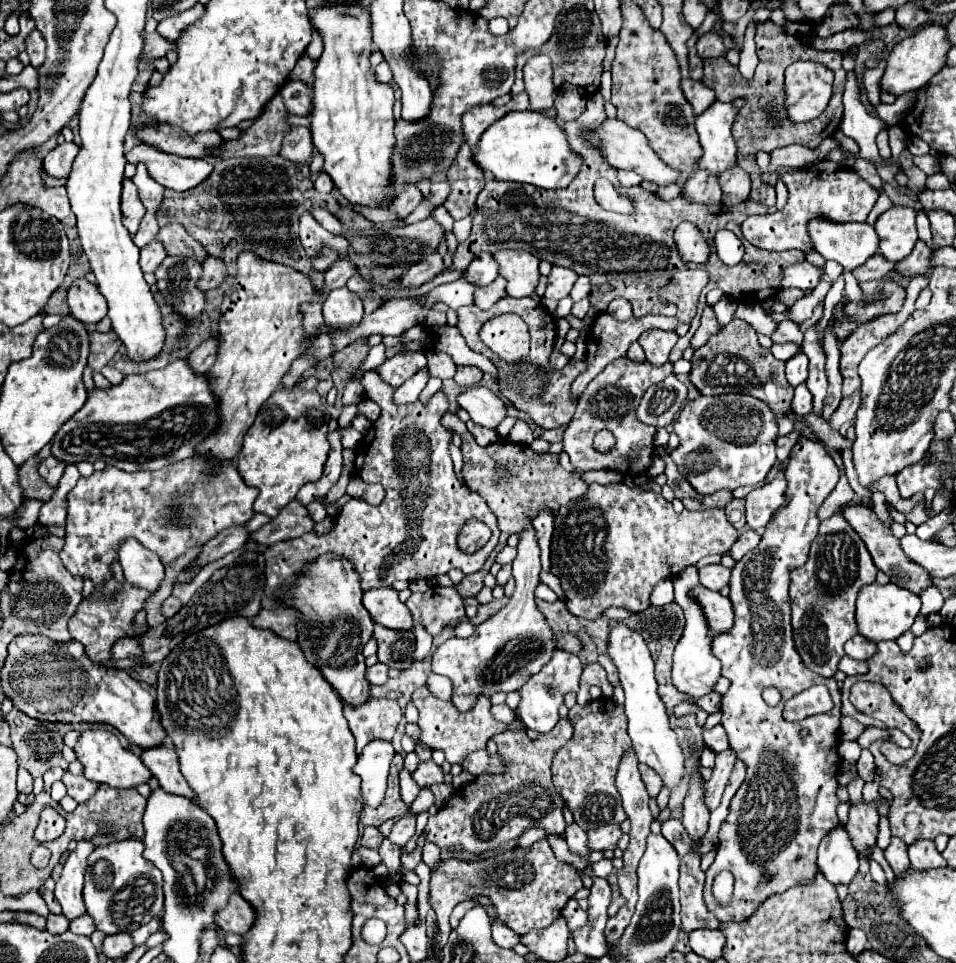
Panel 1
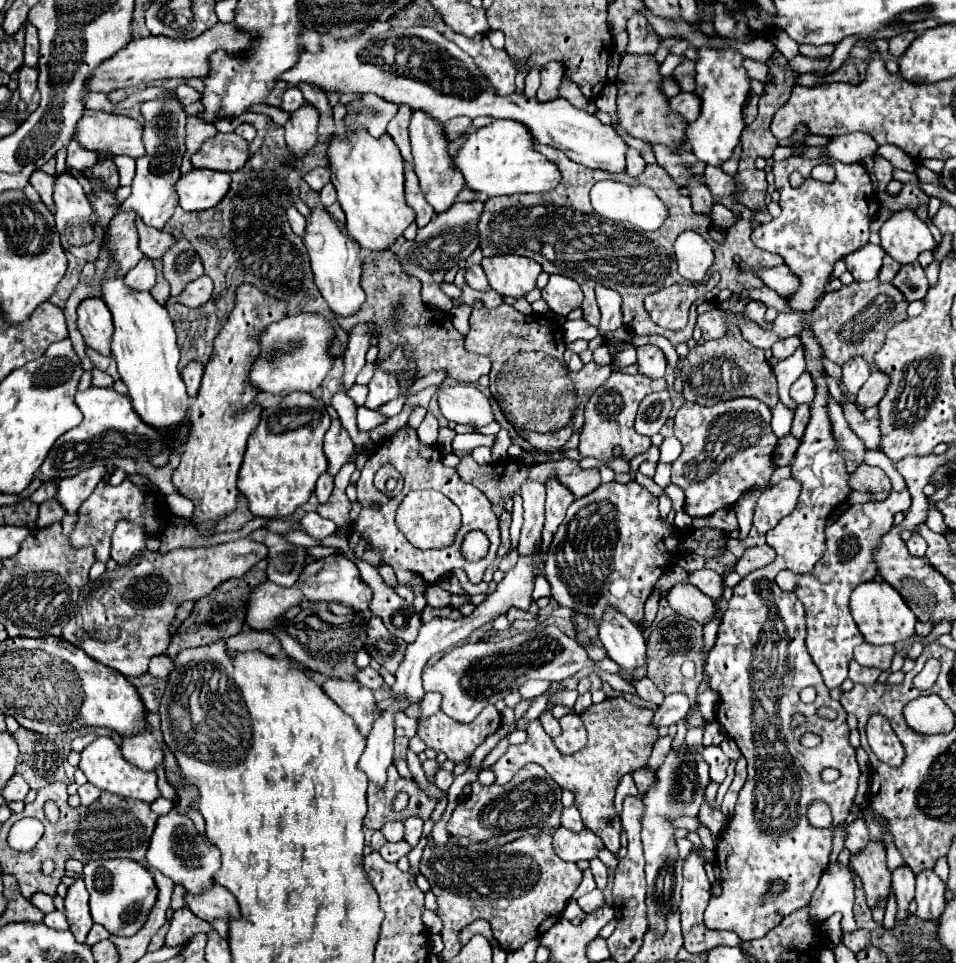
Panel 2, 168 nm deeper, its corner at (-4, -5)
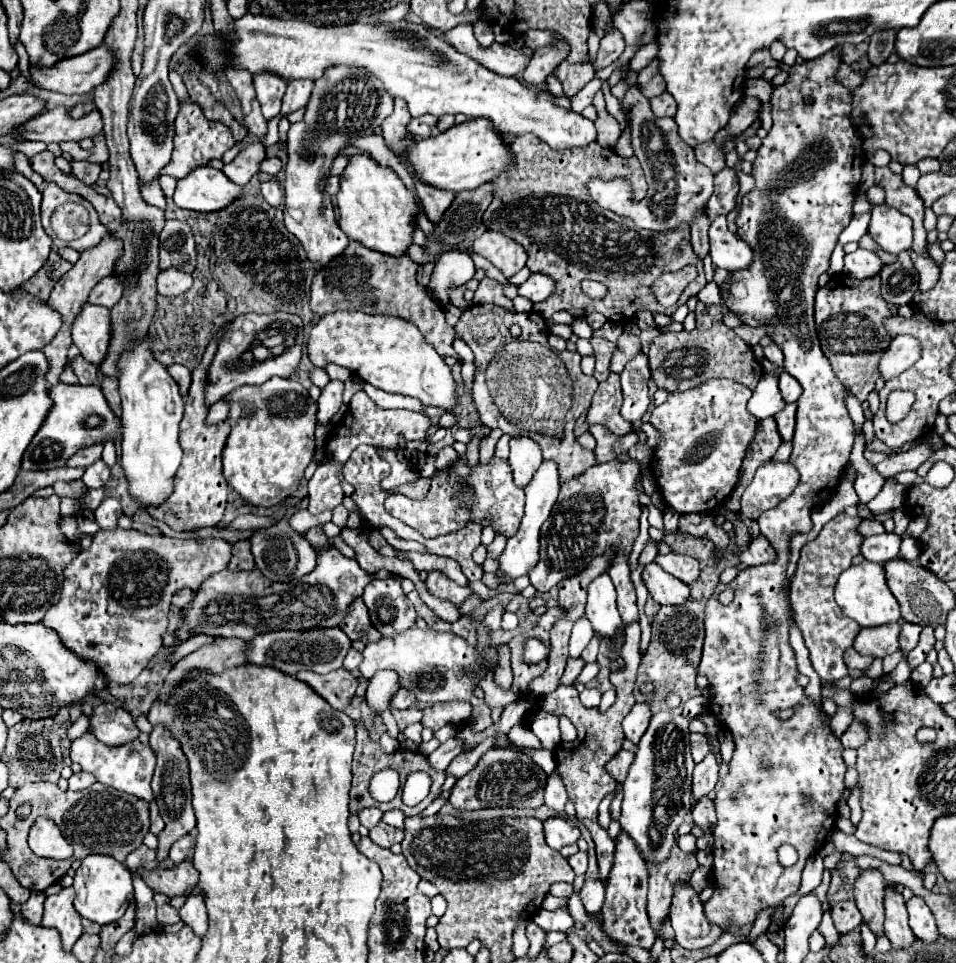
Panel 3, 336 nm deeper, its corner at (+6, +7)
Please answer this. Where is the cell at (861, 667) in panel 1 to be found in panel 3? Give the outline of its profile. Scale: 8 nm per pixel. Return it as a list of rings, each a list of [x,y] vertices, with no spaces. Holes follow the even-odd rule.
[[[852,647],[846,649],[846,653],[844,653],[844,663],[846,663],[848,669],[860,669],[860,671],[866,671],[866,669],[872,665],[872,661],[874,661],[874,657],[864,657],[864,655],[856,653]]]

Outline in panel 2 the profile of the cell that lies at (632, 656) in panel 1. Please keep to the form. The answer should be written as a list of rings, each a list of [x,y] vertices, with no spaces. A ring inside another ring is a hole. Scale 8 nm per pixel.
[[[606,609],[598,621],[598,637],[608,657],[624,671],[634,671],[646,663],[646,645],[642,631],[616,609]]]

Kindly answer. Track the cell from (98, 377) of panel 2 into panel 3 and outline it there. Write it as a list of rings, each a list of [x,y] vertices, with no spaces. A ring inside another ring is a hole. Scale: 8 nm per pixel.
[[[78,355],[78,357],[74,359],[72,367],[74,367],[74,373],[78,375],[78,381],[80,381],[82,385],[96,383],[96,379],[98,379],[98,367],[96,367],[96,365],[90,365],[82,355]]]

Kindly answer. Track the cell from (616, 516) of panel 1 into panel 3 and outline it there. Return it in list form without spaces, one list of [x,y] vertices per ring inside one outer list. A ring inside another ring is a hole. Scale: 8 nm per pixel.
[[[632,459],[628,463],[610,461],[586,469],[580,477],[560,487],[560,497],[554,503],[554,509],[548,521],[542,525],[540,533],[540,561],[530,571],[530,583],[536,591],[550,591],[560,581],[582,573],[590,567],[594,557],[604,555],[606,549],[614,551],[614,557],[606,569],[612,577],[618,593],[618,611],[624,625],[638,619],[636,607],[636,589],[632,583],[632,569],[628,555],[638,537],[638,519],[640,519],[640,499],[636,489],[638,463]]]

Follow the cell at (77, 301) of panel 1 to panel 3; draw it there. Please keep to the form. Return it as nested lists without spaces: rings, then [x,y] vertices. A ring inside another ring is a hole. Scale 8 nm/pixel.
[[[84,303],[72,325],[72,341],[82,357],[94,365],[106,355],[110,337],[110,313],[102,305]]]

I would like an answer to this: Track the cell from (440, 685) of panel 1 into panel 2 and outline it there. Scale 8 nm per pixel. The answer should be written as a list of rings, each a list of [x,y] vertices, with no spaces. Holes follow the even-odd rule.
[[[426,693],[422,703],[420,703],[420,709],[422,709],[422,715],[428,717],[428,715],[434,715],[438,709],[440,709],[440,695],[438,693]]]

